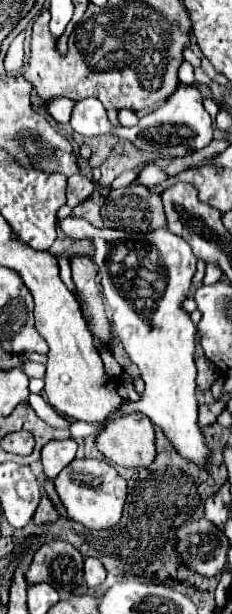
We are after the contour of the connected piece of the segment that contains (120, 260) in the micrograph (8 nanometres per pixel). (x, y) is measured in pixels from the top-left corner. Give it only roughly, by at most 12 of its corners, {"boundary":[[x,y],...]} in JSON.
{"boundary":[[73,216],[93,242],[113,330],[145,382],[142,412],[205,466],[197,264],[167,228],[129,234]]}

